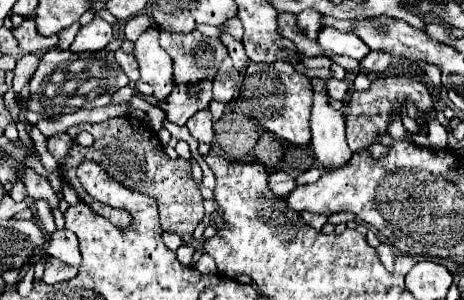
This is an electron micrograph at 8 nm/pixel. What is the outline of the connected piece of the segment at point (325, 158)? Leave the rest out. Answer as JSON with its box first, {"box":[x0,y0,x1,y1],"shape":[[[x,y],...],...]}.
{"box":[311,79,353,169],"shape":[[[313,79],[313,113],[311,113],[311,143],[319,163],[327,169],[345,165],[353,151],[345,139],[345,117],[329,103],[323,79]]]}

